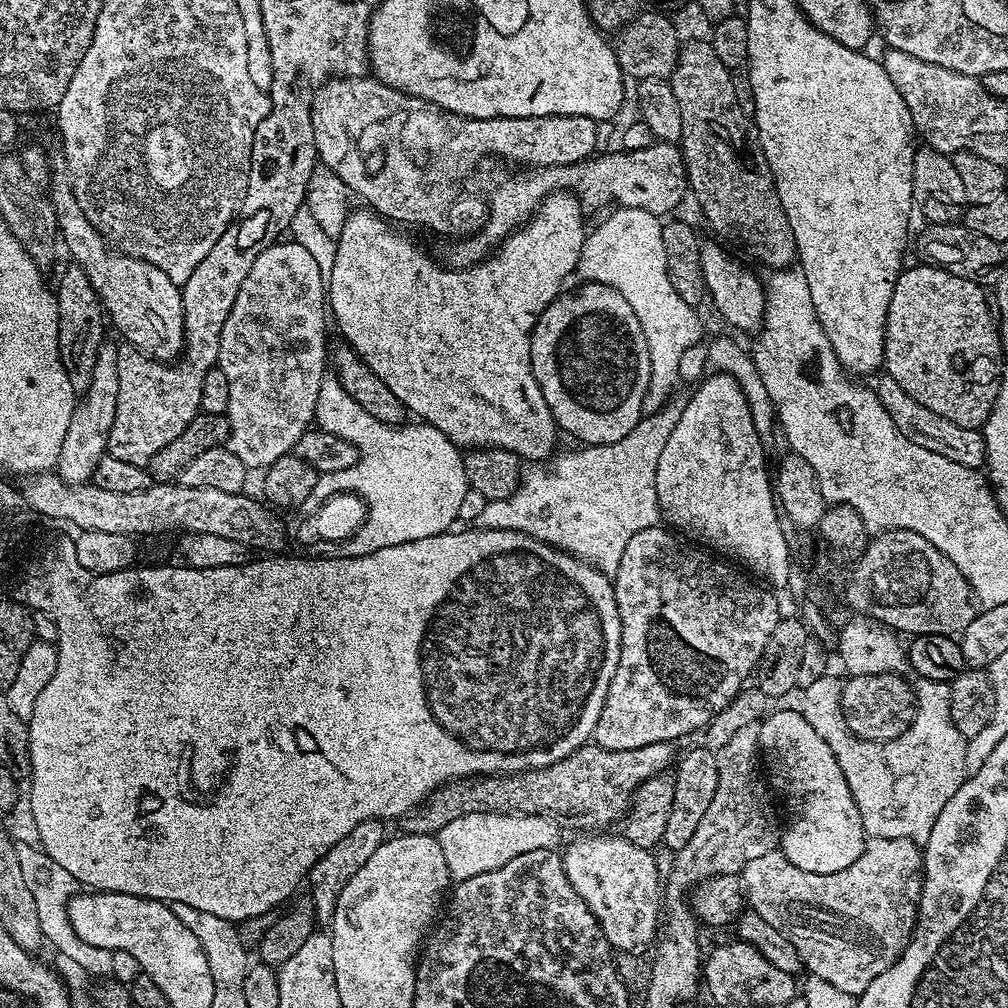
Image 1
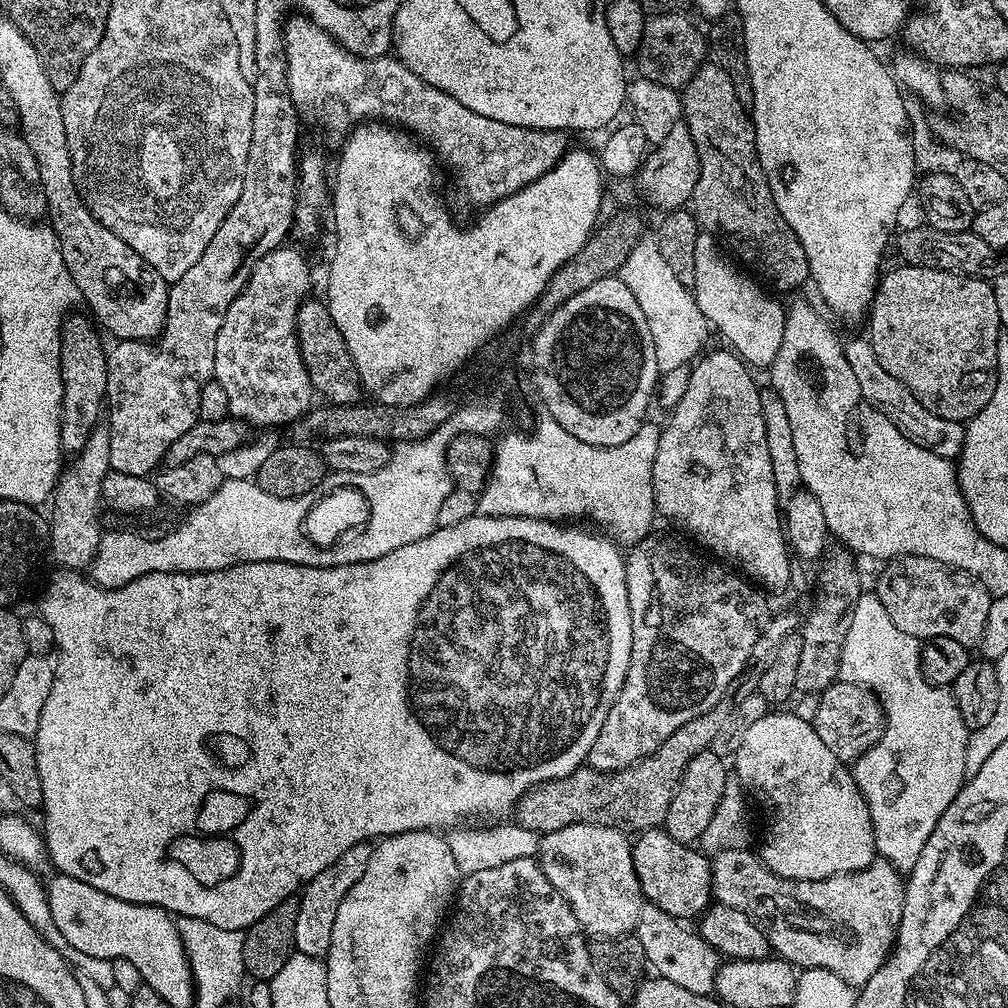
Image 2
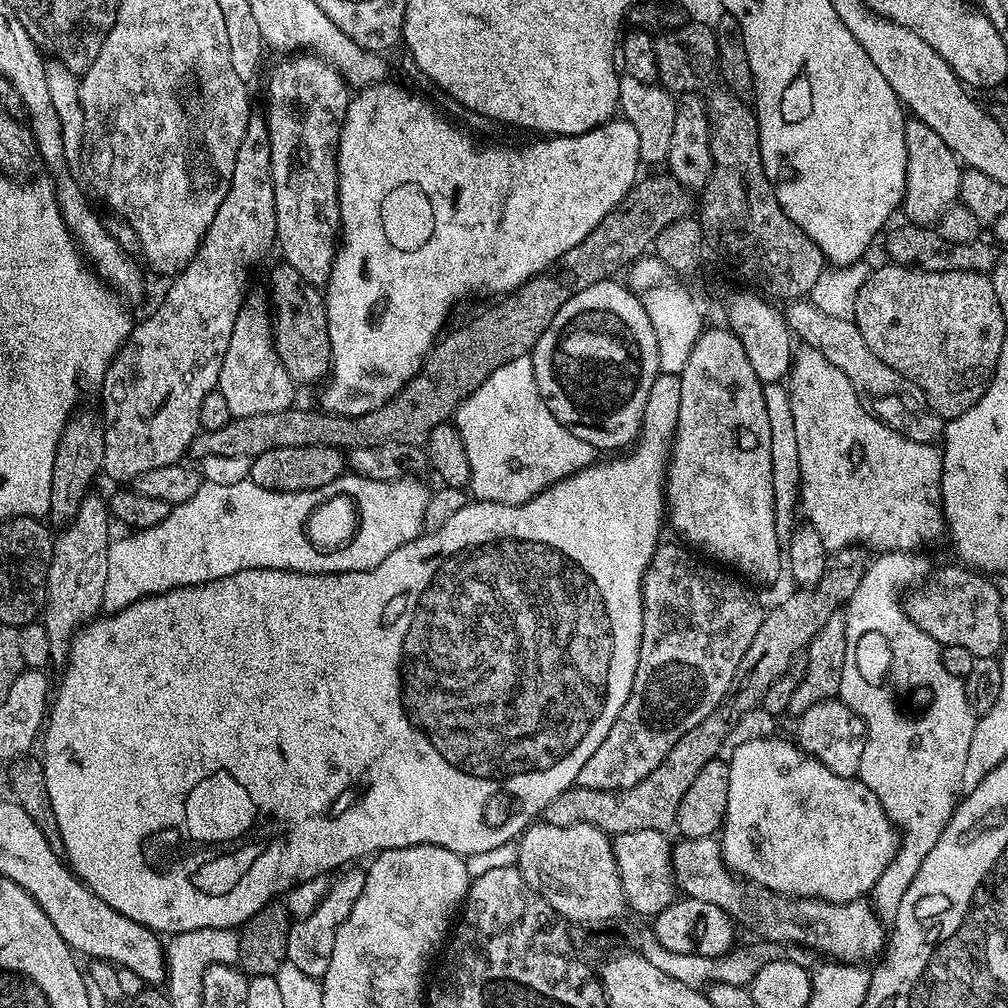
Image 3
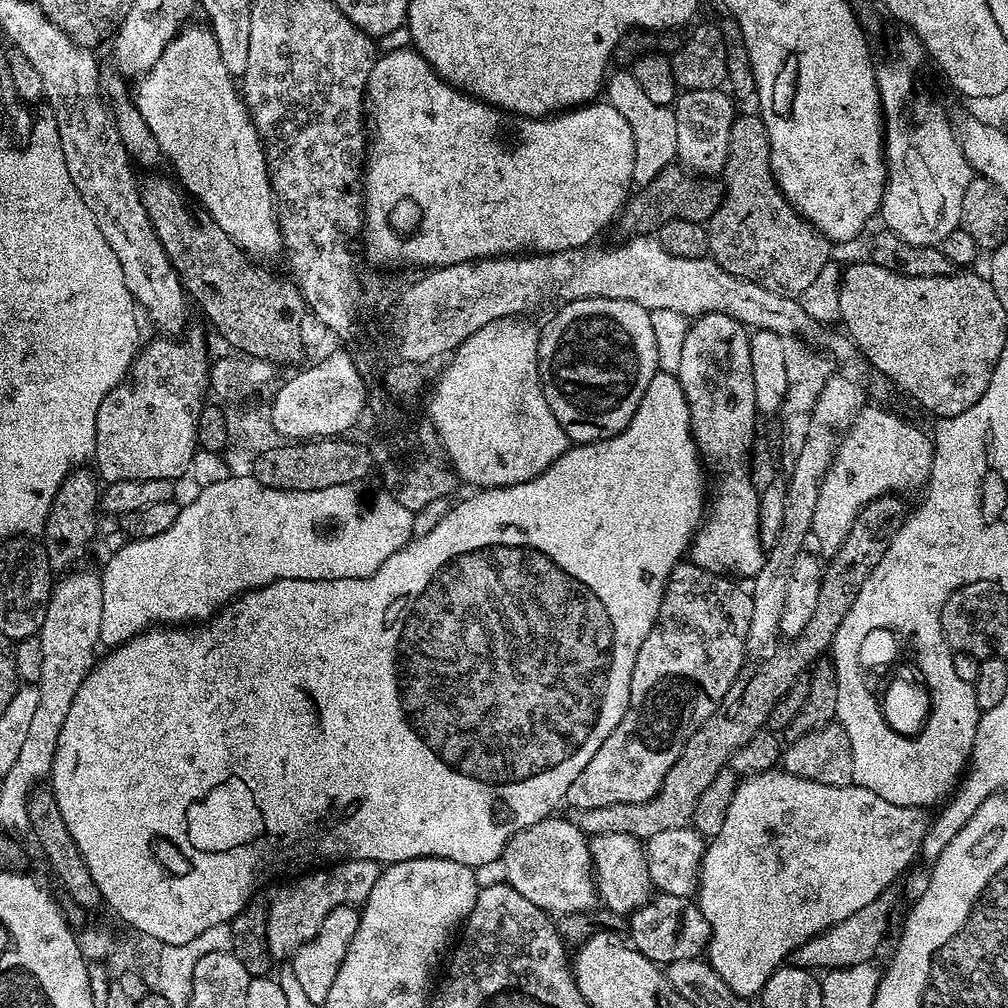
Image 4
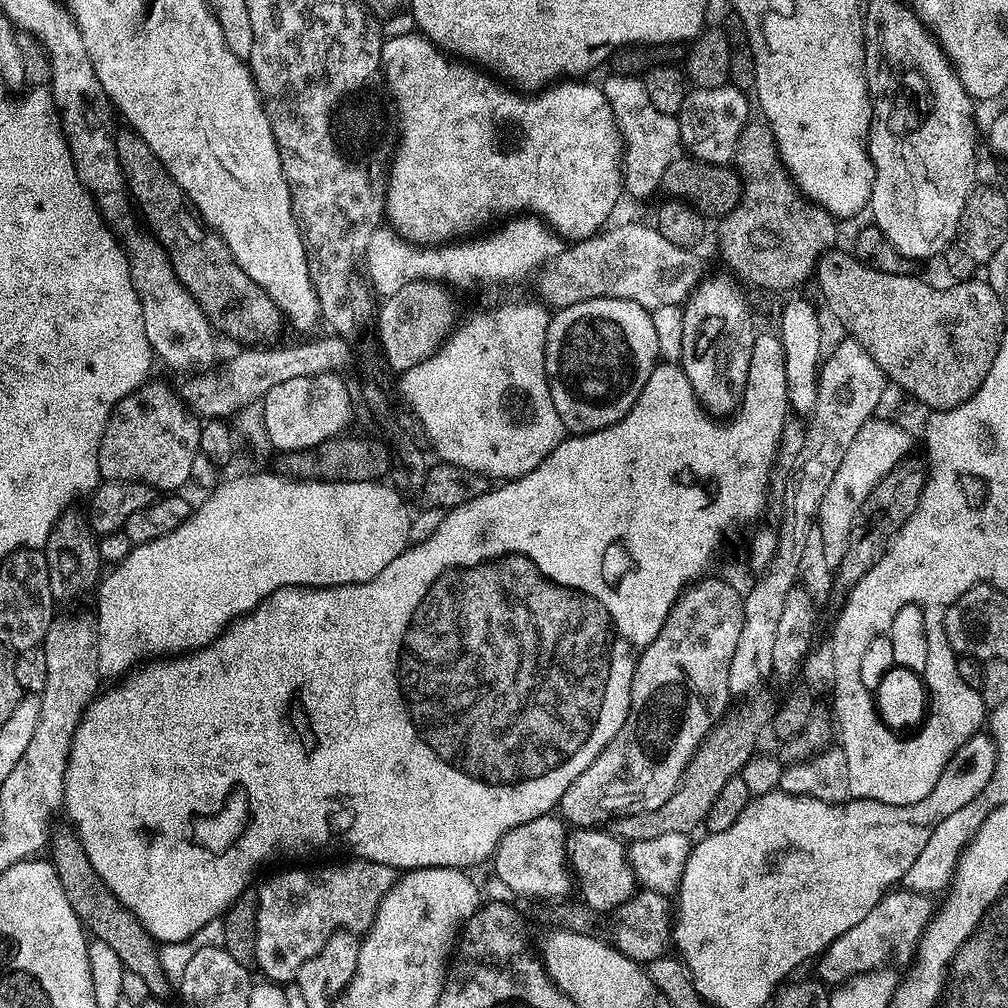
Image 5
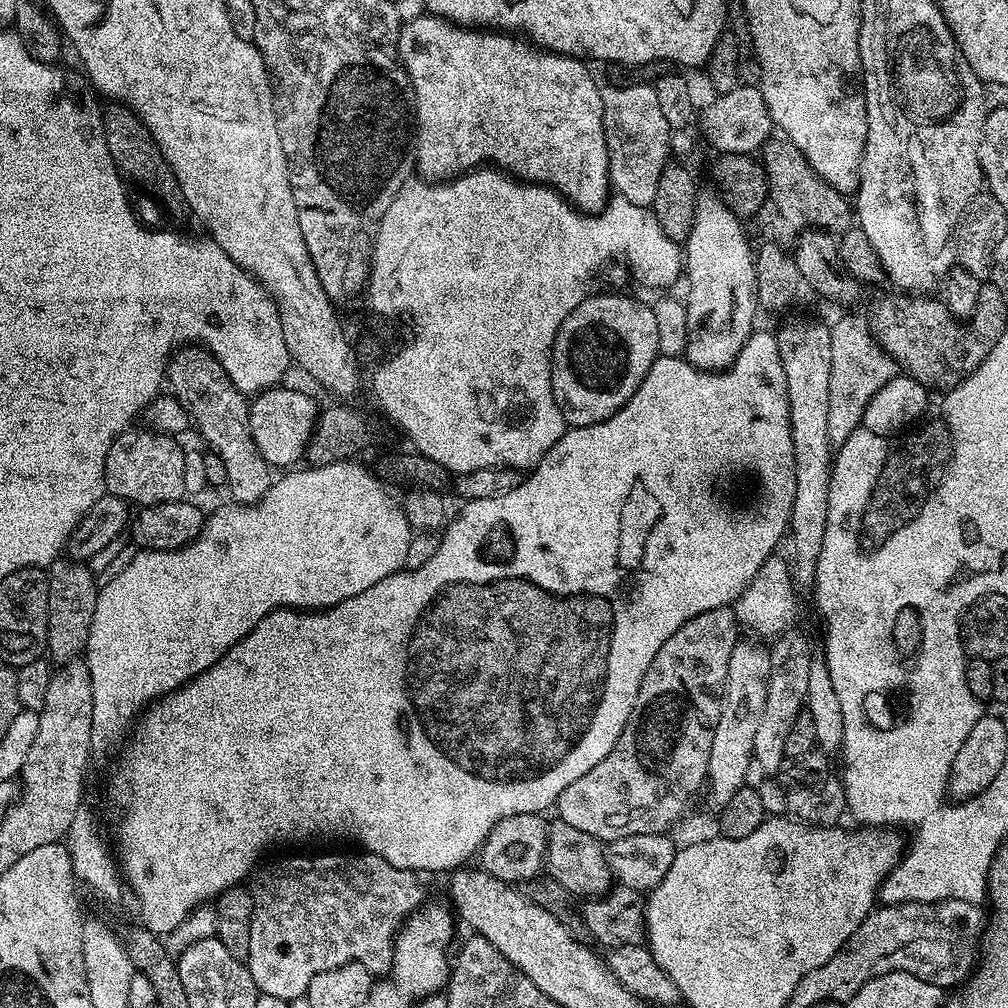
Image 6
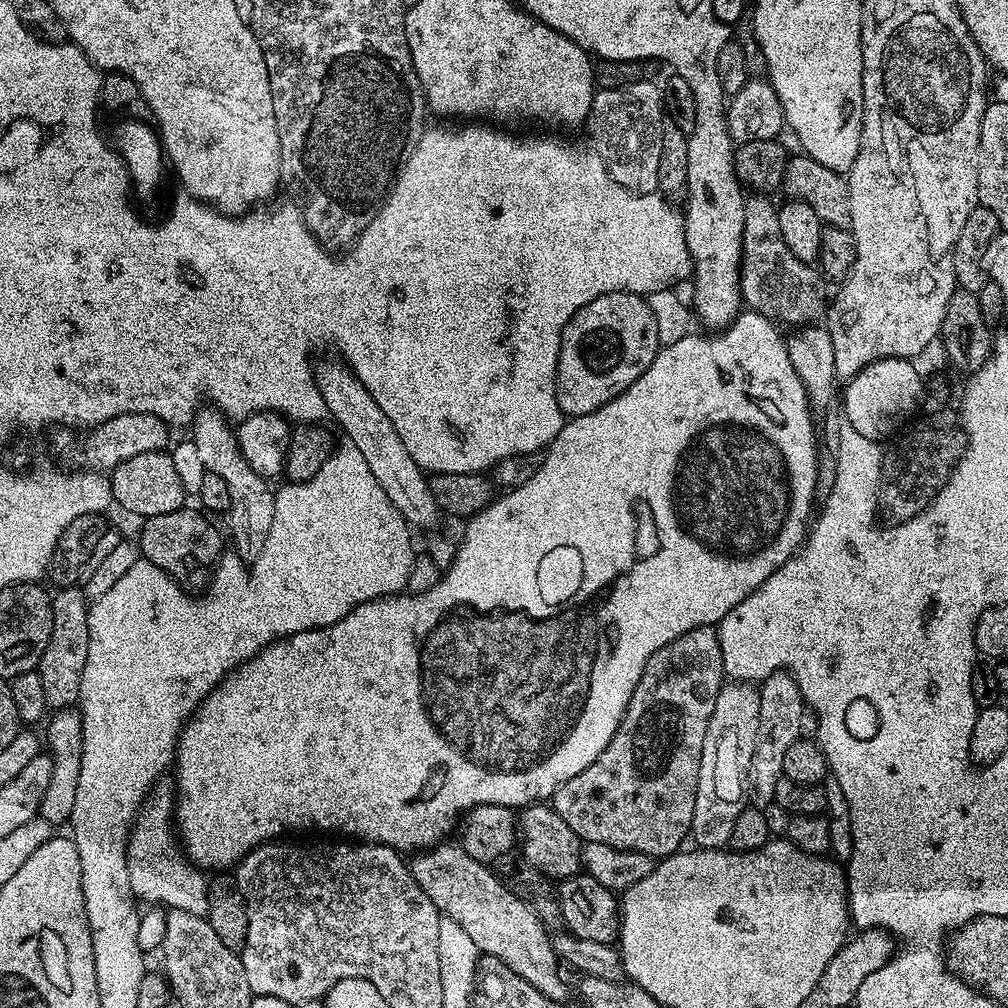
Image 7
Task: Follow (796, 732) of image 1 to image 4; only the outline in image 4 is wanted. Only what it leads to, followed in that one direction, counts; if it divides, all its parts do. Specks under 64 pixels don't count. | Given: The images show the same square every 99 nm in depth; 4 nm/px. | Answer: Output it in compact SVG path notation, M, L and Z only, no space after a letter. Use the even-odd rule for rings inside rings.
M756 770L745 776L748 777L745 780L743 777L734 790L734 799L730 802L730 810L726 810L726 822L722 830L718 830L718 834L707 841L704 849L704 857L700 863L698 903L712 931L712 937L708 939L706 960L734 994L756 998L766 986L766 978L770 978L770 974L774 974L774 970L781 967L796 948L812 936L826 931L843 919L849 918L850 914L855 914L862 907L870 905L870 902L874 902L892 888L890 886L895 882L896 876L902 875L915 860L918 860L920 847L928 833L930 816L927 816L927 811L919 808L907 808L886 802L886 798L874 794L874 790L866 790L853 783L841 788L826 786L822 782L814 782L810 778L795 776L783 770Z

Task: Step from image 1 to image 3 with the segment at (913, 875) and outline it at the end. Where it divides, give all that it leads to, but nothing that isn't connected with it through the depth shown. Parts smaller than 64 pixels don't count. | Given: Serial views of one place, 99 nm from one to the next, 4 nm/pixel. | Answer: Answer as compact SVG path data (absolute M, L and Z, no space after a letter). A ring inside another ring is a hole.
M707 836L706 838L690 838L689 840L680 838L677 839L675 843L672 844L672 873L676 875L676 883L678 885L679 891L683 893L684 896L693 896L698 898L702 902L714 902L714 906L718 906L722 910L726 910L729 916L732 917L733 921L741 922L744 920L744 924L749 928L750 931L756 932L757 937L766 940L780 940L782 943L796 943L804 945L804 947L809 948L812 952L816 954L821 954L825 952L825 957L831 958L836 962L843 962L846 964L860 964L861 962L868 962L868 960L873 956L873 958L879 957L883 953L886 947L886 924L876 915L876 909L873 905L869 903L867 899L861 898L858 900L851 900L845 904L830 904L827 900L822 900L819 898L793 898L790 896L782 896L779 892L772 892L769 888L758 888L754 884L745 883L743 879L734 878L733 873L728 871L727 866L724 864L724 856L720 852L720 841L719 839Z

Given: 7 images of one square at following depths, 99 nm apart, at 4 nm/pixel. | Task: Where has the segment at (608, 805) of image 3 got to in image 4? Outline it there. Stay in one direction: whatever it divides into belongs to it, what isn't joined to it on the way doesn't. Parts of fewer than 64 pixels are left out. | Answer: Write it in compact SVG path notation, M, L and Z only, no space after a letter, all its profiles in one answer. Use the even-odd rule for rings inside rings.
M896 494L879 496L876 500L870 501L857 514L856 521L854 521L850 532L846 534L841 548L827 561L826 567L823 569L820 578L820 593L818 594L818 610L814 610L814 618L810 618L810 622L806 622L806 630L802 630L802 634L789 639L787 641L788 648L782 649L781 652L773 651L771 653L773 656L769 660L762 661L752 673L748 673L748 670L741 671L730 686L726 698L722 698L718 710L714 710L714 714L710 714L710 718L706 718L706 722L702 722L700 729L686 742L678 762L674 762L674 766L670 766L659 794L641 804L615 804L614 806L598 806L594 810L575 810L571 813L570 819L573 824L579 826L581 832L589 837L602 834L630 834L638 841L647 842L654 834L663 834L665 830L687 828L692 824L694 806L698 806L698 798L702 798L706 786L710 786L710 782L714 782L714 778L718 778L722 769L729 767L728 759L731 756L733 759L740 749L746 747L767 725L768 715L775 709L776 704L787 695L792 687L798 684L801 679L799 678L800 672L806 671L805 673L807 673L820 660L819 656L823 652L825 655L831 649L832 639L838 634L838 626L842 626L842 618L846 618L846 613L850 611L850 606L854 606L854 598L858 598L866 578L878 566L880 559L888 553L892 541L896 539L896 532L904 525L906 511L904 512L904 504L900 500L903 499Z

